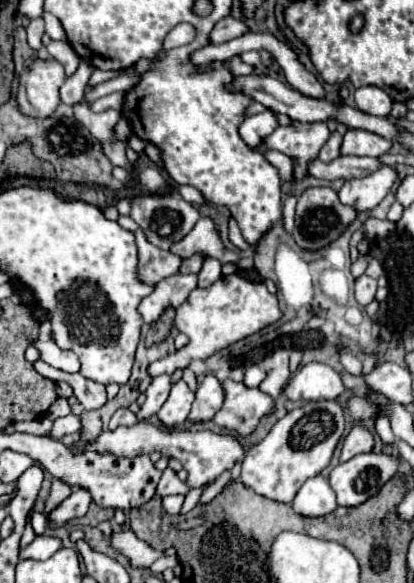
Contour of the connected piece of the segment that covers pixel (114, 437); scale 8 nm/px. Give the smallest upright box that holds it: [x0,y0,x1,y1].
[85,421,245,487]

